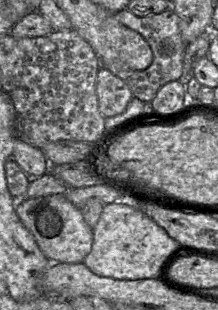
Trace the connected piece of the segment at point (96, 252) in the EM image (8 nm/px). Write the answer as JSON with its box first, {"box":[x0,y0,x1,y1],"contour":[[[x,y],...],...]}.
{"box":[83,202,182,280],"contour":[[[113,202],[103,208],[93,229],[92,249],[83,263],[102,277],[120,280],[155,278],[163,261],[182,245],[138,208]]]}

